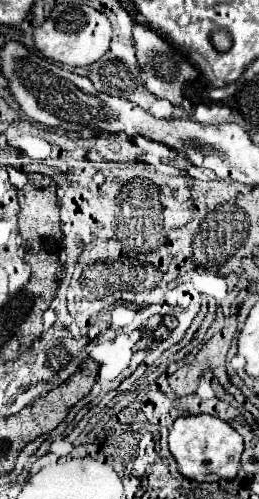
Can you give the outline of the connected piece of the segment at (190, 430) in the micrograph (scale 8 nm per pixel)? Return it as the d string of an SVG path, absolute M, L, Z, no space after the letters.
M211 414L181 416L173 422L169 432L169 450L177 460L179 472L197 482L215 482L215 480L233 480L241 466L243 440L239 432L225 420Z

